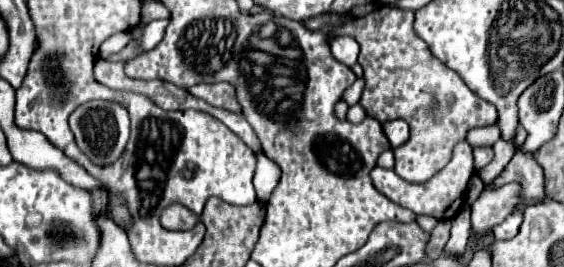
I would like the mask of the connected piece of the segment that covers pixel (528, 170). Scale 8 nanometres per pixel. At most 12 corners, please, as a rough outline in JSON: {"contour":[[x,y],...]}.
{"contour":[[515,146],[491,186],[519,182],[523,200],[545,200],[543,168]]}

